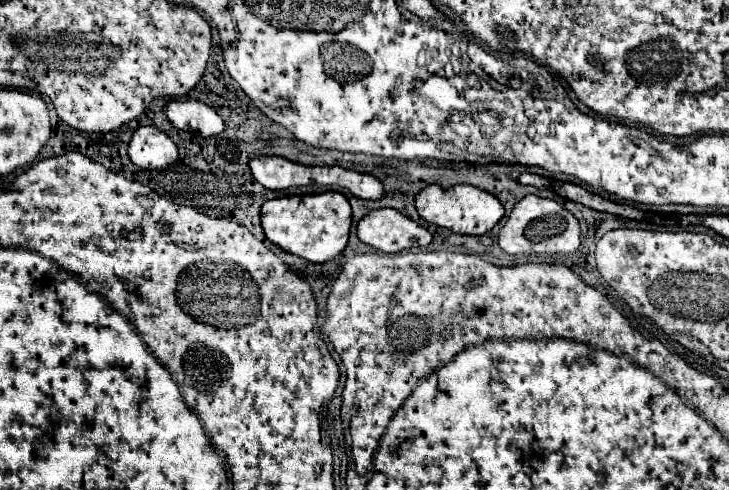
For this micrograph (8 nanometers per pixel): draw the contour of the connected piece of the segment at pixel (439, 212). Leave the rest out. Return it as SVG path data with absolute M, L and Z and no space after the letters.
M430 184L416 194L416 208L422 220L448 228L458 234L472 234L472 236L486 234L504 216L504 208L496 196L466 184L458 184L452 188L440 188L438 184Z

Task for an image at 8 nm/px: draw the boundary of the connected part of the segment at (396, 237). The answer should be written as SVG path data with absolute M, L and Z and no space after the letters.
M394 208L368 212L358 222L358 238L386 254L406 248L424 248L432 242L432 234Z

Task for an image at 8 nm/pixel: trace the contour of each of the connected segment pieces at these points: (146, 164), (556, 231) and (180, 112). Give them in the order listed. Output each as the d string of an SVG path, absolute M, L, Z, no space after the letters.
M140 126L132 134L128 154L138 168L164 168L178 160L176 144L156 126Z
M524 196L512 208L508 222L500 228L498 244L506 254L572 254L580 246L580 224L574 214L558 202Z
M172 100L164 106L166 118L184 132L196 132L204 138L224 130L224 120L218 112L198 100Z

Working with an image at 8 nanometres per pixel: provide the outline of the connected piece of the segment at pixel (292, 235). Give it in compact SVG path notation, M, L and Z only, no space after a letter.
M322 192L306 196L282 196L268 200L260 210L266 238L282 250L302 256L310 262L326 262L336 258L348 244L352 210L344 194Z

